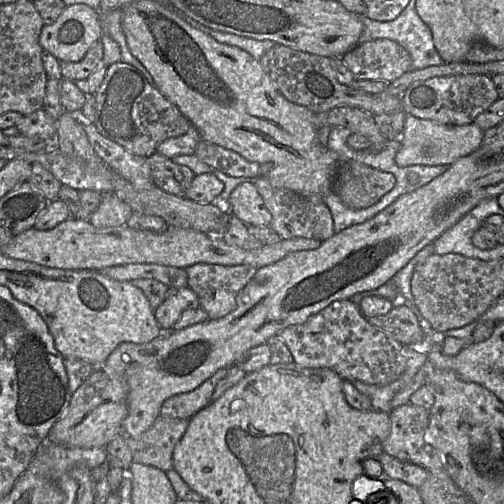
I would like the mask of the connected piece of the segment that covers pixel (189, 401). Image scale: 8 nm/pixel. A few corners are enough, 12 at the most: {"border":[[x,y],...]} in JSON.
{"border":[[222,368],[195,390],[168,398],[160,417],[191,419],[211,403]]}

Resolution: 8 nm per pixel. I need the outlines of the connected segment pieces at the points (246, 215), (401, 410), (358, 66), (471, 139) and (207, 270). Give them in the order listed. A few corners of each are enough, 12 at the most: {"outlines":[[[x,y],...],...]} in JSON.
{"outlines":[[[253,180],[231,192],[230,213],[248,226],[271,225]],[[410,403],[390,411],[383,452],[444,471],[425,440],[430,411]],[[390,39],[358,44],[341,57],[354,80],[390,83],[413,70]],[[407,114],[400,167],[451,165],[480,147],[474,122]],[[198,263],[185,268],[187,287],[210,320],[237,306],[257,272],[250,265]]]}

